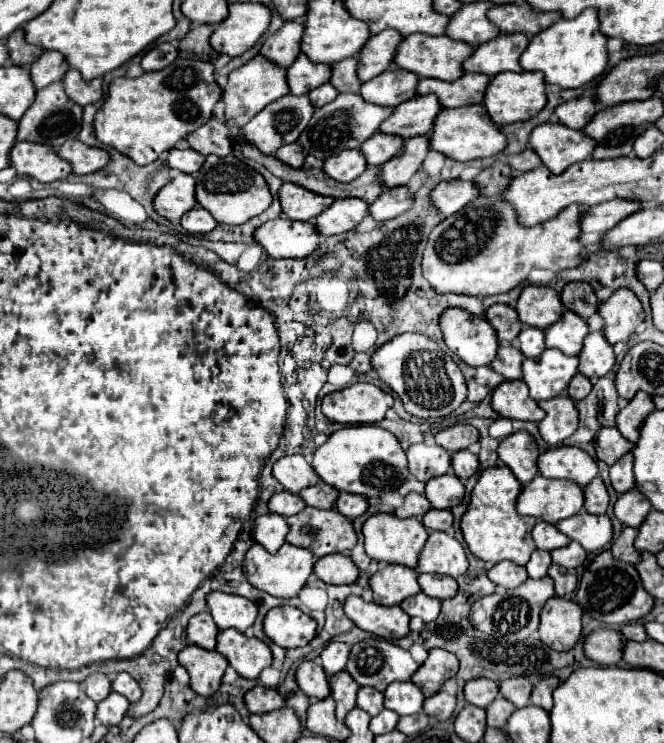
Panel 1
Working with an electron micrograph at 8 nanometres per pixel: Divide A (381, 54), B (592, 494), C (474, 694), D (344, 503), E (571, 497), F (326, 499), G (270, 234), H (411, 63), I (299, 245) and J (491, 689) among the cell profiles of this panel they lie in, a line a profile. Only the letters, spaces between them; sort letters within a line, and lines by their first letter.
A
B
C J
D
E
F
G I
H

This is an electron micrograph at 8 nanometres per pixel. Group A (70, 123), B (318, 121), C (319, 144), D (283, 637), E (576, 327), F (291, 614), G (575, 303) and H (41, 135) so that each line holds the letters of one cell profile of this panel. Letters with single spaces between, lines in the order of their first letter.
A H
B C
D F
E
G

